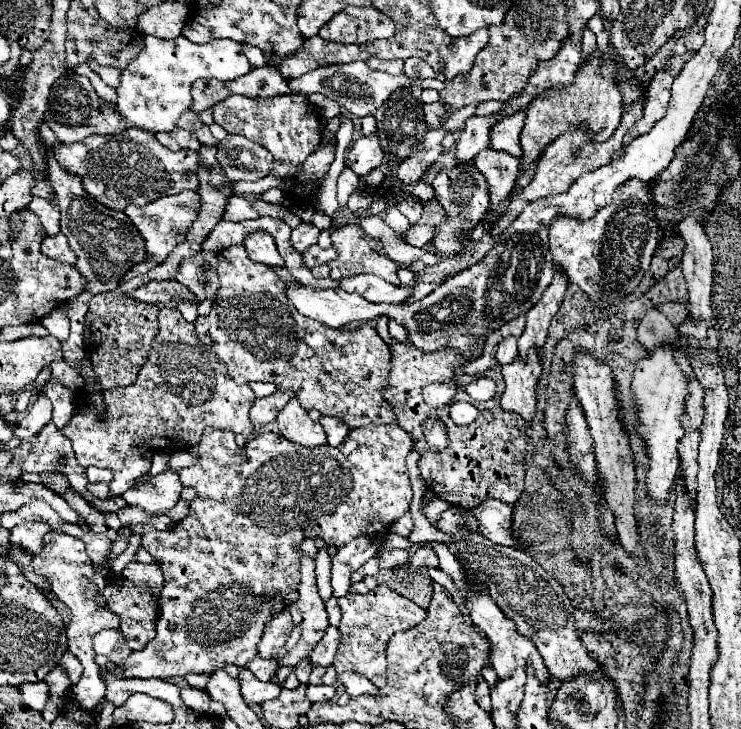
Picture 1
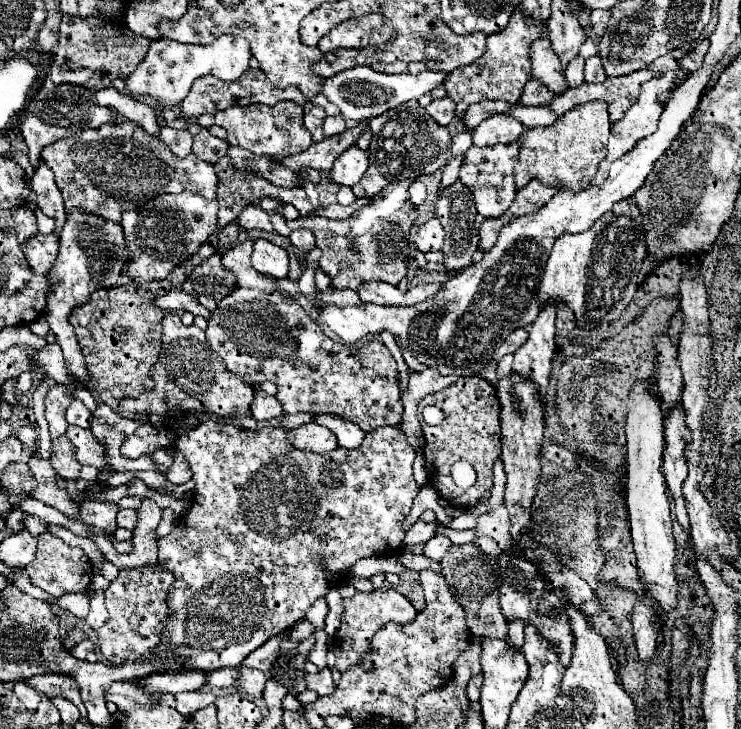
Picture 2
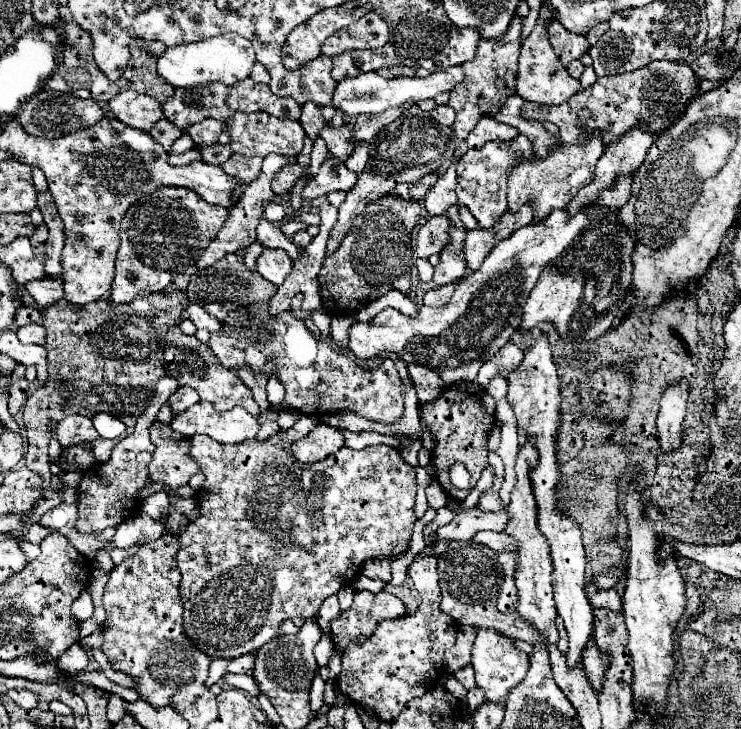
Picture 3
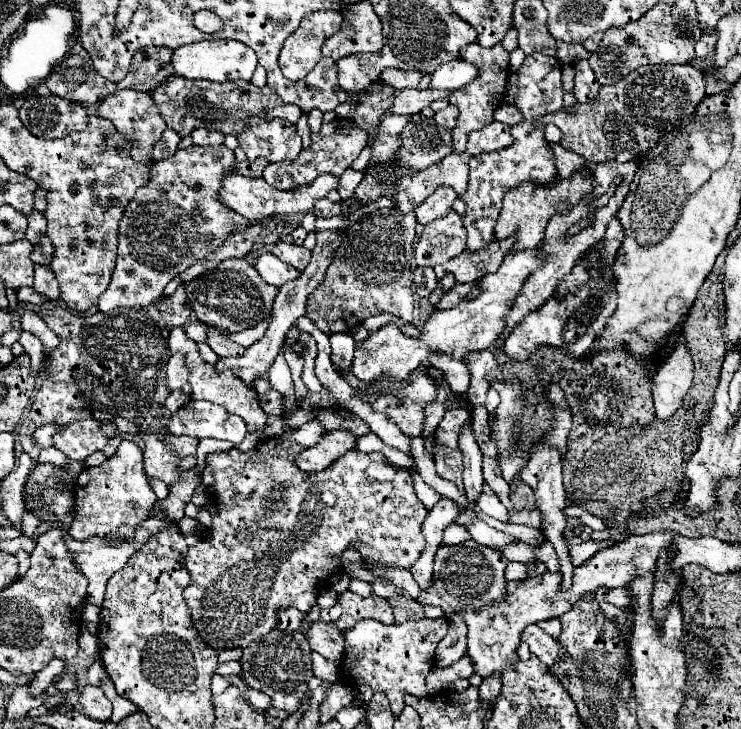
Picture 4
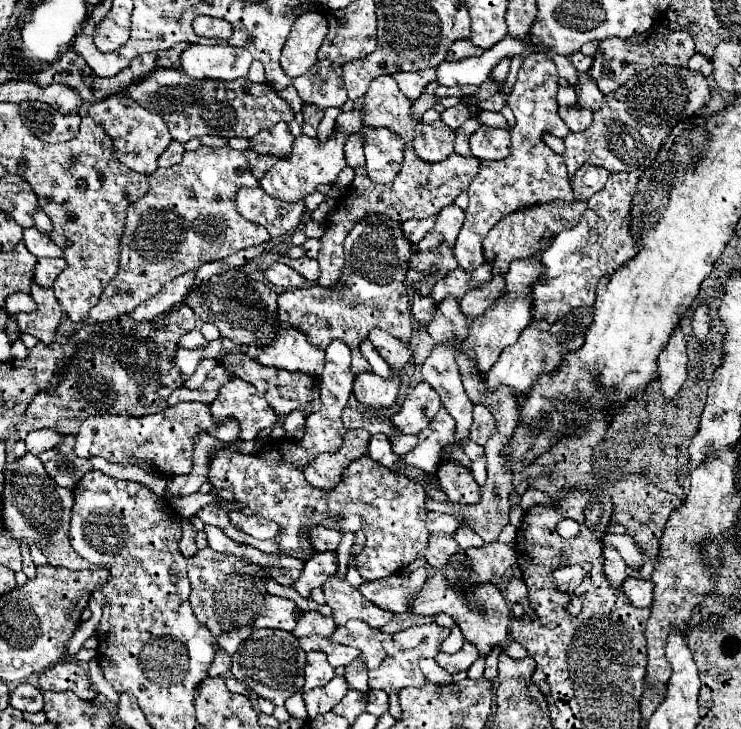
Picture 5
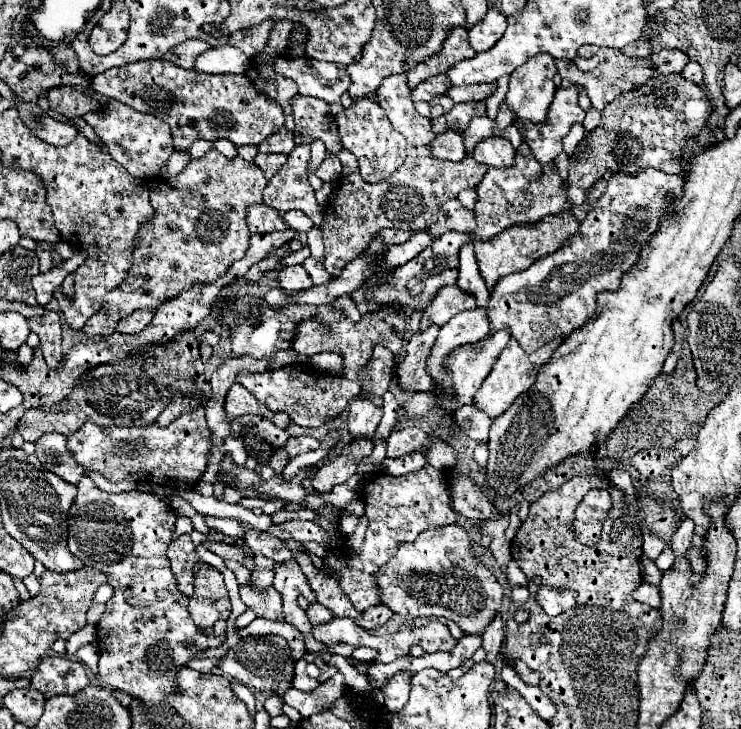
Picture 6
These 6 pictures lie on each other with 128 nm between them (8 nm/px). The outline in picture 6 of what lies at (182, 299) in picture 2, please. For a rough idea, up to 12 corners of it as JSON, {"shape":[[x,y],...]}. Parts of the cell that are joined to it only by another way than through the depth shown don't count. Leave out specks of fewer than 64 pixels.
{"shape":[[308,364],[236,378],[298,426],[338,416],[360,384]]}

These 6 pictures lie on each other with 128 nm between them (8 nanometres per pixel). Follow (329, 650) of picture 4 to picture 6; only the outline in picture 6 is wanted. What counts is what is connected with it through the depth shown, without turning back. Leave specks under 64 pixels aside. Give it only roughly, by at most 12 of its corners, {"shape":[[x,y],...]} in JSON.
{"shape":[[308,606],[306,614],[312,628],[332,620],[328,608]]}

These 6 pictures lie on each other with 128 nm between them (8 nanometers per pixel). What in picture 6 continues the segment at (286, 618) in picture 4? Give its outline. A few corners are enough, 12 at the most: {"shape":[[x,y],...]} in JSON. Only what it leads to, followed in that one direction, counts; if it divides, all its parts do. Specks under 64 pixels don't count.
{"shape":[[242,586],[242,600],[260,618],[284,620],[274,586]]}

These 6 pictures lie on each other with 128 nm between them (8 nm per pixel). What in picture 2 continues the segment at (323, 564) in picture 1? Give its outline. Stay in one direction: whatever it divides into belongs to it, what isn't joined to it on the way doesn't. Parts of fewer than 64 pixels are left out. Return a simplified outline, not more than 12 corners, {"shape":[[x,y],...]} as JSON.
{"shape":[[318,598],[308,610],[308,618],[316,628],[324,628],[328,614],[326,598]]}

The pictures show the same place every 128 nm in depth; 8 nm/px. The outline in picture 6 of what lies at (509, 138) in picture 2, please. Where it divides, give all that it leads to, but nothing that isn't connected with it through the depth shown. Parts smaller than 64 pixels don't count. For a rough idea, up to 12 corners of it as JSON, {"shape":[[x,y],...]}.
{"shape":[[502,136],[476,144],[472,156],[504,168],[514,162],[516,150]]}

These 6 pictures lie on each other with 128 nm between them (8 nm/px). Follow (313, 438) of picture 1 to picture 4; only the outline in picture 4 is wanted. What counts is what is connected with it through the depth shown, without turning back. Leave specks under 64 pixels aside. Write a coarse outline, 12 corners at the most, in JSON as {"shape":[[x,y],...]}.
{"shape":[[346,430],[326,432],[320,444],[302,450],[296,464],[320,472],[356,446]]}

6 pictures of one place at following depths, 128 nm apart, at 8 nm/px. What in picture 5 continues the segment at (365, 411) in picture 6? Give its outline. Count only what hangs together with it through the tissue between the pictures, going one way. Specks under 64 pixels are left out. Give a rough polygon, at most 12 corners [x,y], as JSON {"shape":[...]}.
{"shape":[[364,370],[354,378],[356,398],[370,408],[390,408],[402,370],[382,378]]}

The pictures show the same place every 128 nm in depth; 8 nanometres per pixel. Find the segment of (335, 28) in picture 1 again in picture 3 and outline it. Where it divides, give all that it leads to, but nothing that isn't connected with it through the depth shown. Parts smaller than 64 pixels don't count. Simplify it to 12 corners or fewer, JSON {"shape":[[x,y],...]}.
{"shape":[[368,12],[322,44],[336,56],[388,42],[388,24]]}

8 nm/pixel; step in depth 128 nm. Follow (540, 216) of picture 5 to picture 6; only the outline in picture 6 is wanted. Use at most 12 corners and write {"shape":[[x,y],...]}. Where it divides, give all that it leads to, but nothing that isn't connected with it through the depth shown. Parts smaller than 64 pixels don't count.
{"shape":[[572,212],[514,224],[474,252],[488,290],[556,252],[580,228]]}

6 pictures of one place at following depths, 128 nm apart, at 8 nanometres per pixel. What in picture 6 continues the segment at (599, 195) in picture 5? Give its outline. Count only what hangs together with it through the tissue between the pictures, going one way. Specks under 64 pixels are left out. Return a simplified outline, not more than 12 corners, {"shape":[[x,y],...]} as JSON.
{"shape":[[612,174],[556,252],[490,292],[534,352],[596,312],[682,176]]}

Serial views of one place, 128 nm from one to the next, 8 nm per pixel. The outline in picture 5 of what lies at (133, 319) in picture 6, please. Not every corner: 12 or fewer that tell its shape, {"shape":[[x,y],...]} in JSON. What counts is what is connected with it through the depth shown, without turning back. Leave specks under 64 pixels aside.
{"shape":[[196,270],[170,280],[130,316],[152,320],[182,302]]}

